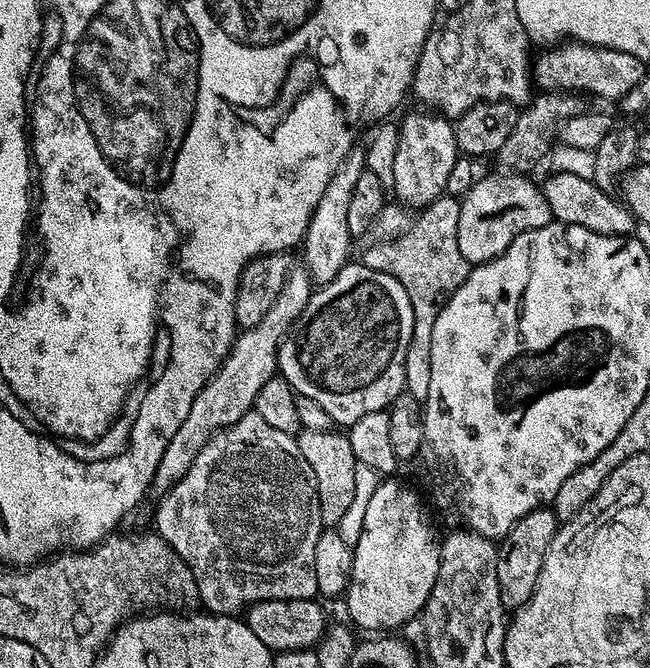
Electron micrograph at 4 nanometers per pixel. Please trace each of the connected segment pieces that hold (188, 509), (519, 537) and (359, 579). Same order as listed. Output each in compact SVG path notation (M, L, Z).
M254 410L247 412L242 418L238 418L238 422L234 422L234 426L216 432L210 442L202 446L202 454L194 458L190 470L186 470L180 481L169 492L163 493L159 500L155 531L178 553L182 562L190 566L190 574L194 574L194 582L198 586L201 605L209 613L230 616L243 613L251 604L263 600L310 600L317 595L319 588L314 574L314 550L324 523L318 510L318 486L314 482L314 470L310 470L310 462L306 462L302 450L298 450L298 442L293 433L274 430L274 426L270 426Z
M551 507L535 508L530 510L530 514L518 518L518 522L514 522L512 528L499 541L496 549L498 590L502 598L502 606L506 610L520 608L534 594L538 574L542 574L544 552L550 546L557 527L556 514Z
M396 478L381 479L366 506L362 534L358 534L358 542L352 549L352 576L346 591L347 619L357 629L365 628L368 634L400 630L408 620L419 617L438 578L442 540L439 535L436 537L421 493L413 488L399 484Z

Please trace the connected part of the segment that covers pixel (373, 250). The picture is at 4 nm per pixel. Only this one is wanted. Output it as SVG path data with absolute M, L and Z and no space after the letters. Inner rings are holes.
M447 194L440 196L426 207L419 209L420 216L409 223L401 236L380 238L365 250L362 263L370 270L390 274L402 282L406 298L414 310L414 330L410 346L406 346L406 366L404 367L404 387L410 395L421 402L428 397L430 390L430 341L434 339L434 322L446 306L446 302L466 282L470 266L458 250L458 214L460 200Z

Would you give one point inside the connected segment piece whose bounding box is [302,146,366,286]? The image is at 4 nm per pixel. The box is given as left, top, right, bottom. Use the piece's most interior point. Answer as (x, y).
(327, 242)

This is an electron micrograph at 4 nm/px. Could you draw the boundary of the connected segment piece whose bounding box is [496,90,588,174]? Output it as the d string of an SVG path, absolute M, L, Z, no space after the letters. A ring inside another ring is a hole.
M546 90L537 93L518 113L510 138L499 148L496 160L499 167L505 171L531 173L542 159L550 154L554 146L552 139L557 139L563 124L572 117L587 111L587 99L579 93Z

